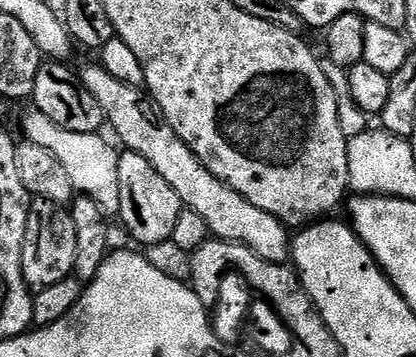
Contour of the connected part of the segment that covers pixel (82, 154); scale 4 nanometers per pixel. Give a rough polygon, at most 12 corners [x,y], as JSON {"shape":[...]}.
{"shape":[[39,108],[23,116],[26,143],[61,162],[78,195],[118,217],[116,145],[67,132]]}

